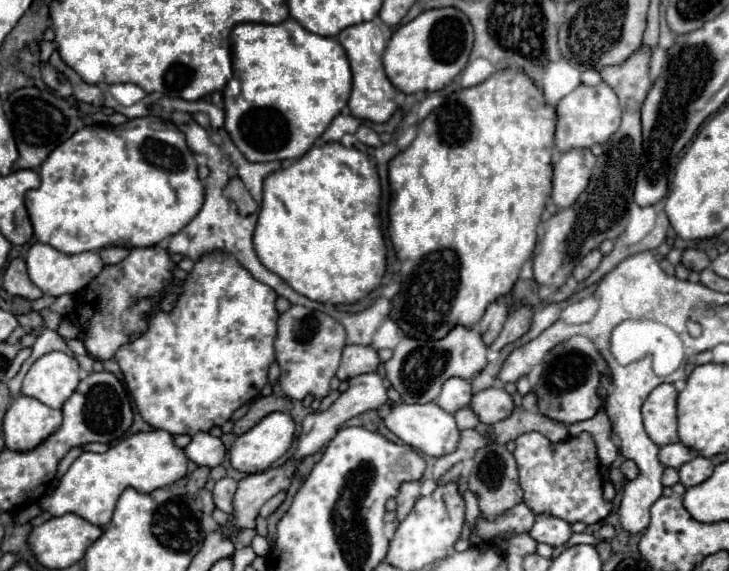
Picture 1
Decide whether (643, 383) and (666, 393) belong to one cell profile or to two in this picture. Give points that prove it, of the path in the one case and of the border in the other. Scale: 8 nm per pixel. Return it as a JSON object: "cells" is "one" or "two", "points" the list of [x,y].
{"cells":"two","points":[[656,386],[650,392],[648,398],[646,398],[641,413],[645,431],[652,439],[652,442],[655,442],[660,447]]}

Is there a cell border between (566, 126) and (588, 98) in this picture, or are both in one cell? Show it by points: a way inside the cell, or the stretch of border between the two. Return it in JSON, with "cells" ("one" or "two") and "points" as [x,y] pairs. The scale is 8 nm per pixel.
{"cells":"one","points":[[580,111]]}

